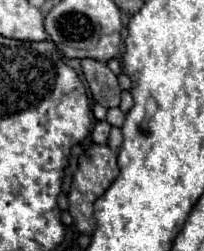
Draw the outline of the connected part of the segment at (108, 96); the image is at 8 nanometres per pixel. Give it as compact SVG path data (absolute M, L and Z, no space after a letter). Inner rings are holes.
M82 60L82 72L90 86L92 98L102 104L104 108L114 108L120 104L120 86L116 80L116 74L98 60Z

